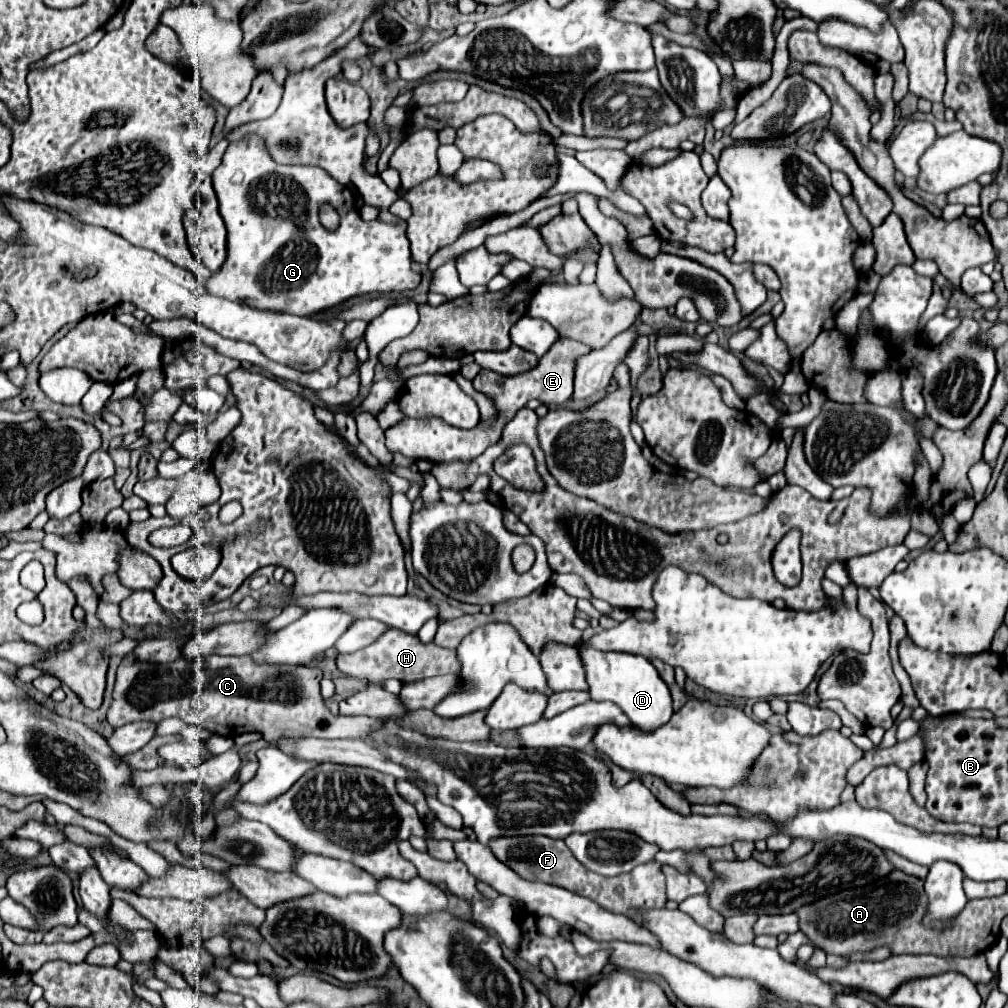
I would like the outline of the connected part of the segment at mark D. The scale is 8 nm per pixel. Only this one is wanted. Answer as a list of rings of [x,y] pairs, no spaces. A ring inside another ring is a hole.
[[[579,641],[577,645],[579,657],[585,669],[589,693],[593,701],[613,701],[621,707],[621,711],[631,719],[633,725],[641,725],[641,729],[653,731],[669,721],[673,715],[671,707],[671,695],[665,685],[665,681],[657,675],[657,669],[641,655],[629,655],[629,653],[613,653],[613,651],[599,651],[587,645],[585,641]]]

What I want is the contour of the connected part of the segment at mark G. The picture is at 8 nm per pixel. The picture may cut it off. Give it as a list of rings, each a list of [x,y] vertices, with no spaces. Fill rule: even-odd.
[[[247,135],[241,141],[229,143],[221,167],[213,173],[213,187],[219,197],[219,213],[227,227],[227,259],[221,269],[203,283],[211,295],[263,311],[319,315],[357,295],[403,293],[419,285],[419,275],[409,267],[411,255],[409,239],[405,237],[405,221],[363,223],[349,187],[333,181],[329,173],[317,167],[275,163],[259,135]],[[321,203],[331,203],[341,217],[341,225],[333,233],[319,225],[317,209]]]

